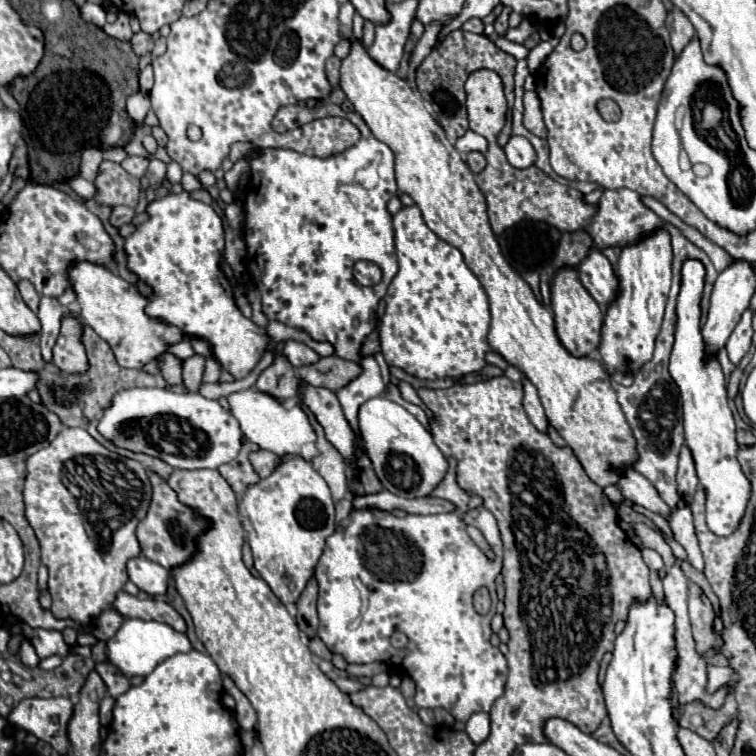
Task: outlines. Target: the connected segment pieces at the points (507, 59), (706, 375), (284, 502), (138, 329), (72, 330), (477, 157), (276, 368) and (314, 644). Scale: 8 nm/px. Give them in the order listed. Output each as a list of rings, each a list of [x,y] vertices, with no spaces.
[[[452,31],[416,69],[416,89],[418,95],[428,103],[428,107],[436,113],[438,123],[446,131],[448,139],[454,141],[468,131],[468,113],[466,113],[466,91],[464,83],[470,73],[478,69],[490,69],[500,75],[504,83],[506,101],[514,103],[514,67],[516,59],[504,51],[500,51],[486,35]]]
[[[686,259],[680,269],[682,285],[676,301],[676,333],[674,347],[670,355],[670,375],[680,389],[682,409],[684,409],[684,431],[686,445],[690,447],[696,463],[696,473],[700,485],[706,489],[706,525],[714,535],[730,535],[746,509],[746,499],[750,497],[750,481],[742,473],[736,461],[736,427],[734,417],[726,399],[726,379],[718,357],[706,355],[706,343],[700,331],[702,317],[702,295],[704,295],[704,277],[706,267],[698,259]]]
[[[282,455],[280,465],[270,477],[246,487],[240,497],[238,511],[242,517],[242,527],[248,531],[248,543],[254,555],[256,571],[284,605],[296,603],[314,573],[314,567],[324,551],[326,537],[334,533],[334,501],[330,497],[326,481],[314,471],[312,463],[304,461],[300,455]]]
[[[72,261],[72,265],[68,267],[68,281],[70,281],[70,289],[78,297],[80,315],[104,341],[110,343],[110,347],[122,367],[140,369],[142,365],[146,365],[148,361],[158,357],[162,377],[170,385],[182,383],[180,361],[174,355],[166,353],[166,347],[170,343],[182,341],[186,335],[182,331],[178,331],[174,325],[166,325],[158,319],[150,319],[144,313],[144,307],[148,301],[146,301],[146,297],[142,297],[136,291],[134,285],[130,285],[122,277],[114,275],[108,267],[96,265],[90,261]]]
[[[62,319],[62,331],[54,345],[52,363],[66,373],[86,371],[86,353],[80,343],[80,323],[76,319]]]
[[[478,151],[466,153],[466,155],[464,155],[464,161],[466,161],[468,167],[472,169],[472,173],[480,173],[480,171],[486,167],[486,157],[484,157],[482,153],[478,153]]]
[[[278,355],[274,363],[268,369],[264,369],[256,381],[258,391],[274,397],[280,403],[294,397],[298,393],[298,385],[300,385],[298,377],[294,375],[290,363],[282,355]]]
[[[312,637],[312,639],[310,639],[310,651],[312,651],[314,655],[326,659],[326,661],[332,659],[332,653],[328,651],[328,647],[326,647],[326,645],[322,643],[322,639],[318,639],[318,637]]]

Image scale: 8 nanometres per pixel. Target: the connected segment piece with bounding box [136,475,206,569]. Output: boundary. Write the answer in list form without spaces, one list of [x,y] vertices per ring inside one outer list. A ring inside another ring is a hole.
[[[150,475],[150,483],[152,483],[152,501],[148,507],[148,515],[136,527],[136,537],[142,549],[140,553],[166,569],[178,567],[180,563],[190,559],[190,555],[194,555],[194,535],[198,535],[198,531],[202,531],[206,523],[202,523],[202,519],[198,519],[198,515],[190,511],[190,507],[178,503],[174,491],[158,475]]]

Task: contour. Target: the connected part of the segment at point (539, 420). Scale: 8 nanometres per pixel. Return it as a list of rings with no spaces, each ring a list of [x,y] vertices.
[[[524,379],[524,409],[526,409],[526,415],[530,419],[530,423],[542,431],[542,433],[548,433],[548,419],[544,415],[544,409],[540,405],[540,399],[538,399],[538,393],[536,393],[536,387]]]

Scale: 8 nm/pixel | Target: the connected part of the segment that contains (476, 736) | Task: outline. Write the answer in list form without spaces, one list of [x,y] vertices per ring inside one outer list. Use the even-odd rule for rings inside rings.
[[[474,713],[466,721],[466,733],[476,745],[480,745],[490,733],[490,717],[486,713]]]

